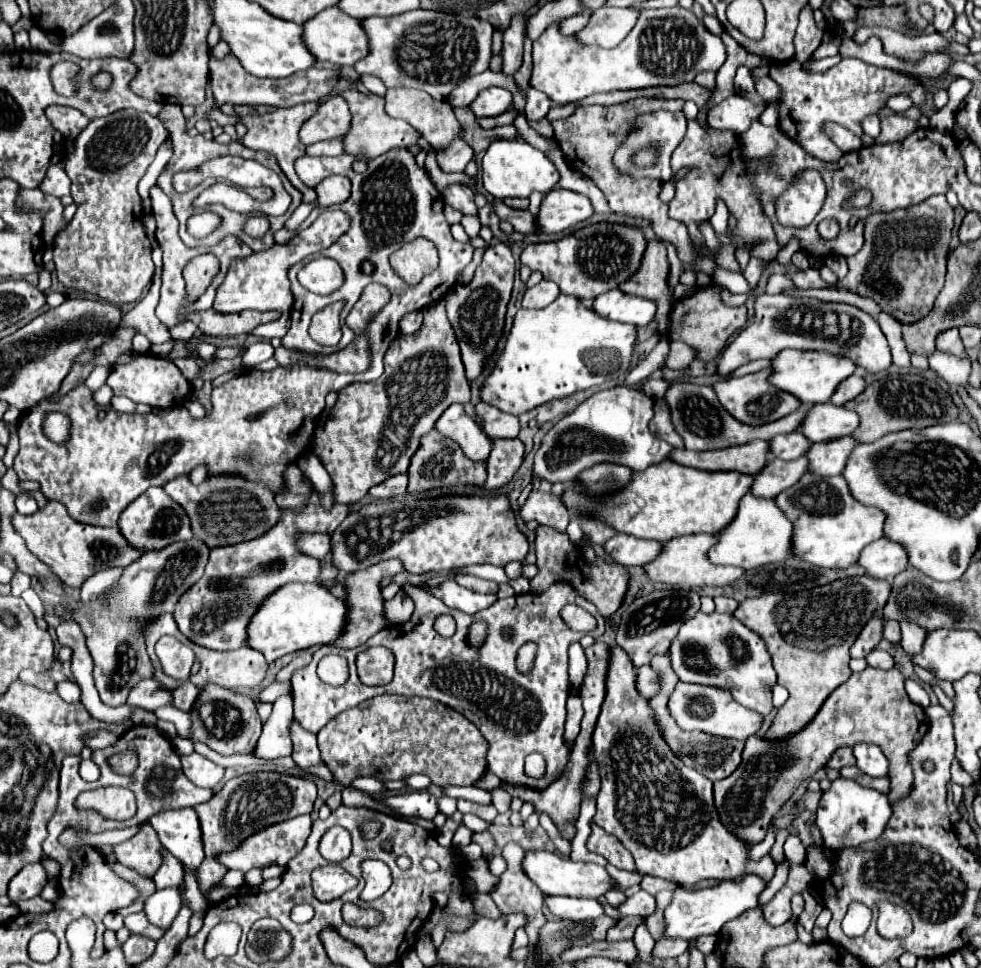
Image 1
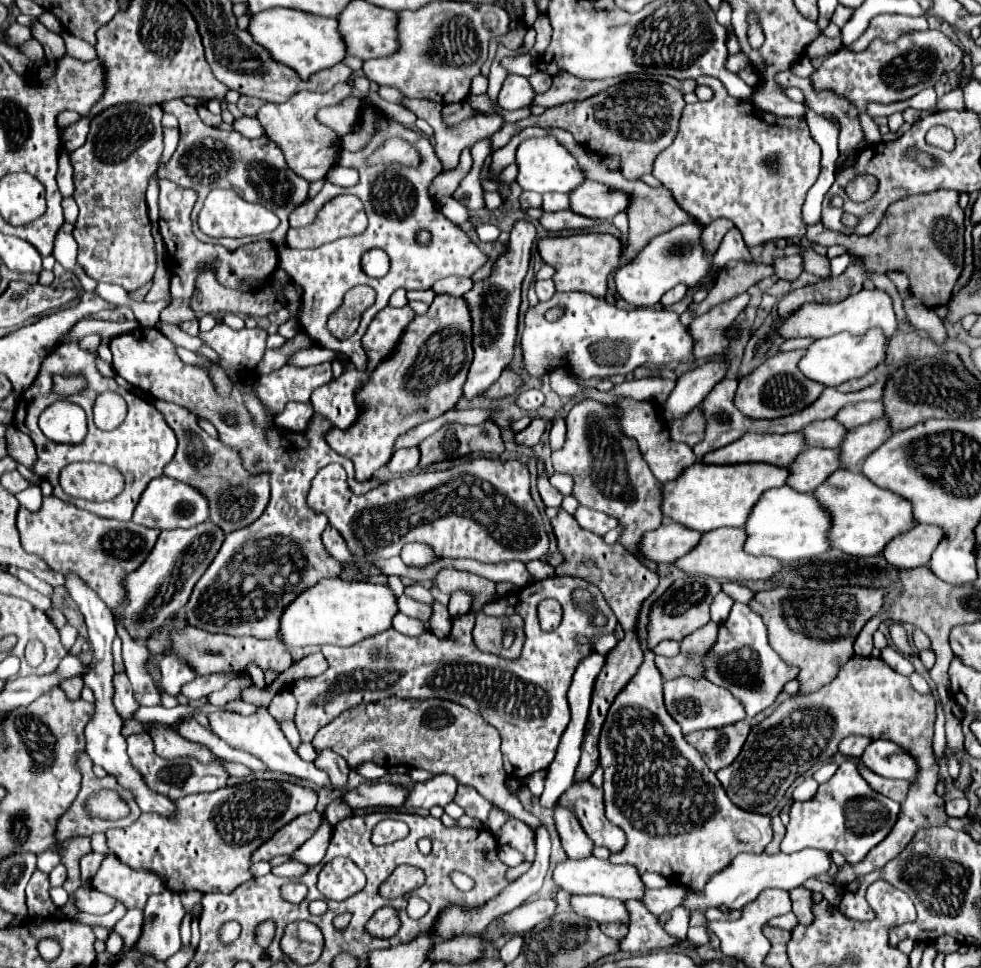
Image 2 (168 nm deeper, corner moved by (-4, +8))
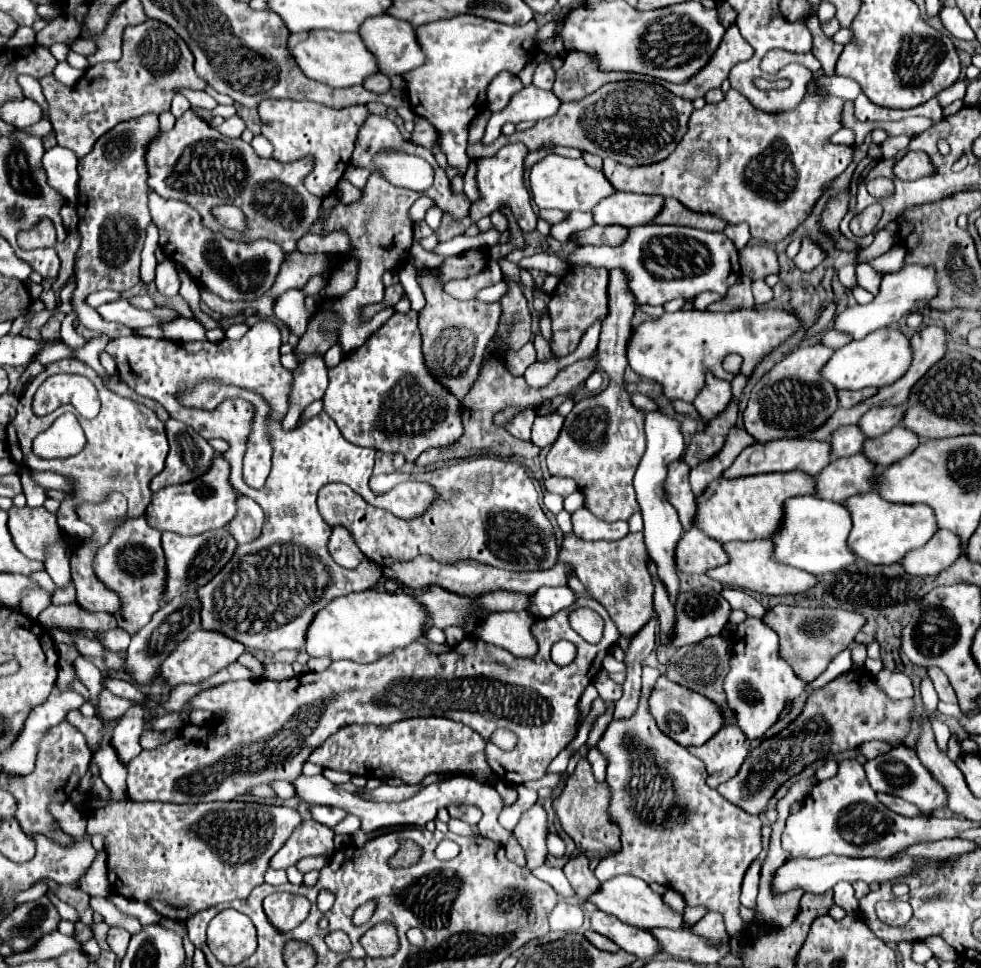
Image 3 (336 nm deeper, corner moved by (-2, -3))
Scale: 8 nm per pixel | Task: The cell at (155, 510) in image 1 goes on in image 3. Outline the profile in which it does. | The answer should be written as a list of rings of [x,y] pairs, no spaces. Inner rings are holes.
[[[216,453],[208,471],[196,477],[196,481],[164,487],[158,493],[154,493],[146,509],[146,517],[148,523],[160,531],[200,535],[204,531],[228,527],[228,521],[232,521],[232,517],[236,515],[236,499],[238,491],[230,485],[230,465],[222,457],[222,453]]]

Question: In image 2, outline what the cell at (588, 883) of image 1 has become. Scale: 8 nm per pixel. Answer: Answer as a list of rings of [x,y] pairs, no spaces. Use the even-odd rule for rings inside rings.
[[[594,854],[588,858],[580,858],[580,860],[564,860],[560,864],[556,864],[554,874],[552,874],[554,882],[558,888],[566,890],[568,894],[600,894],[600,896],[608,896],[608,898],[616,898],[616,900],[640,900],[644,894],[644,884],[638,876],[638,870],[634,866],[622,864],[616,866],[610,860],[600,860]]]

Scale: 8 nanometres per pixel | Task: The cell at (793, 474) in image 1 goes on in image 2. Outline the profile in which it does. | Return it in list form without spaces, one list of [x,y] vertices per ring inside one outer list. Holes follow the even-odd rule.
[[[806,448],[794,460],[794,466],[788,466],[790,478],[786,484],[798,492],[810,492],[838,468],[842,468],[838,462],[838,450]]]

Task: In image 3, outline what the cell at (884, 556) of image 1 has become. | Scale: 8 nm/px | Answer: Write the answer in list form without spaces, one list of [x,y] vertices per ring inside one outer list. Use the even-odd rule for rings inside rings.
[[[940,529],[924,547],[912,549],[908,557],[902,559],[902,565],[910,575],[936,577],[940,571],[954,565],[962,553],[960,537],[948,529]]]

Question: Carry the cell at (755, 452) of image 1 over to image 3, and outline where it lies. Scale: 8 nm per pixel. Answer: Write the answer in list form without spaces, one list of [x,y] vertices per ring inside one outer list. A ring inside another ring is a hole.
[[[780,439],[780,441],[770,441],[770,443],[752,443],[736,457],[732,467],[724,471],[724,477],[736,479],[736,477],[748,477],[748,475],[758,475],[758,473],[796,471],[796,469],[816,475],[828,465],[828,461],[832,461],[832,455],[830,455],[830,443],[826,443],[826,441]]]

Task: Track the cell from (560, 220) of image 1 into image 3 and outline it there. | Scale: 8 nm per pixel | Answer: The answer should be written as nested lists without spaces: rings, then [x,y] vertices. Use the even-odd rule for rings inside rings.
[[[616,191],[594,207],[594,221],[598,225],[638,227],[650,223],[664,207],[662,195],[640,195]]]

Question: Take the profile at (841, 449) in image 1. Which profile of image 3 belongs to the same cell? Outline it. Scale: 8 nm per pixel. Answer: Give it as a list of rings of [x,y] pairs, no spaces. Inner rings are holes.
[[[898,425],[882,437],[868,439],[862,453],[870,457],[870,461],[874,461],[878,469],[886,469],[888,465],[900,461],[900,457],[908,457],[908,453],[912,453],[916,445],[920,445],[920,437],[916,437],[916,433],[912,433],[904,425]]]

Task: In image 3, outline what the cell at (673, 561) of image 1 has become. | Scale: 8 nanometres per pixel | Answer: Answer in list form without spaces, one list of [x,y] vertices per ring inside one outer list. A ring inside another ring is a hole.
[[[762,539],[762,541],[732,541],[726,543],[724,549],[730,555],[730,563],[724,567],[716,567],[712,571],[708,571],[706,575],[710,575],[712,579],[736,587],[736,589],[744,589],[744,591],[756,591],[756,593],[764,593],[764,595],[788,595],[788,593],[806,593],[808,589],[812,589],[816,585],[816,577],[800,571],[796,567],[790,565],[780,565],[780,561],[776,561],[772,557],[774,553],[774,545],[770,539]]]

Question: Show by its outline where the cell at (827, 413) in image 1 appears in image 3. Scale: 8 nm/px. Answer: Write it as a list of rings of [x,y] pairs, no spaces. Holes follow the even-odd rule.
[[[904,405],[898,407],[876,407],[870,409],[862,419],[860,419],[860,429],[868,437],[880,437],[888,433],[892,427],[896,427],[904,417]]]

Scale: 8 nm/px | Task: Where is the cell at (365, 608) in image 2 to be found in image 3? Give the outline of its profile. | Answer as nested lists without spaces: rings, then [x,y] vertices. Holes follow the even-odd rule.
[[[376,589],[350,593],[334,599],[312,621],[306,633],[306,651],[310,657],[350,659],[356,663],[374,663],[394,649],[420,641],[428,629],[424,605],[406,593],[380,593]]]

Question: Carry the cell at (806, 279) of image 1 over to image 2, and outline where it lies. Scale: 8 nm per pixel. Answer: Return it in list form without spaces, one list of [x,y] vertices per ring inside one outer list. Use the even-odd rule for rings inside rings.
[[[796,254],[796,256],[784,256],[784,258],[780,258],[780,260],[774,262],[774,268],[776,268],[776,276],[778,278],[796,280],[804,272],[802,256],[800,254]]]

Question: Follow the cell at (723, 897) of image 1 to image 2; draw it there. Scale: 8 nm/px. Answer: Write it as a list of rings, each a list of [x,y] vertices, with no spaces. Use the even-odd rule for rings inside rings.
[[[806,848],[794,854],[738,854],[738,858],[734,858],[734,862],[730,862],[730,866],[726,866],[726,870],[720,870],[718,874],[712,874],[708,884],[694,892],[694,890],[686,890],[686,898],[682,902],[682,906],[690,912],[700,912],[706,914],[708,908],[728,908],[732,910],[742,910],[748,902],[752,902],[754,898],[758,898],[758,894],[766,888],[782,888],[782,890],[792,890],[798,888],[804,880],[808,878],[816,878],[820,874],[824,874],[830,868],[830,858],[824,850],[816,850],[816,848]]]

